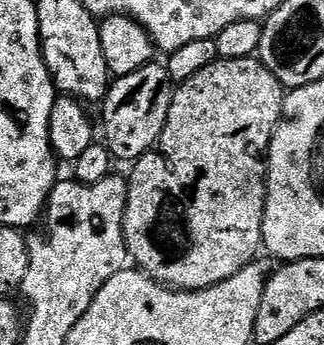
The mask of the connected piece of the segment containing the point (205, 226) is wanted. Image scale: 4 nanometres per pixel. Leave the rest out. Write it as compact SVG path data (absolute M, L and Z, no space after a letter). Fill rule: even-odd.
M257 57L241 58L240 60L219 58L217 62L208 64L208 68L204 68L204 72L196 72L196 76L192 76L192 80L181 83L175 89L174 99L168 110L167 122L163 126L162 135L158 138L156 148L150 149L142 158L135 161L132 166L134 171L128 174L130 195L124 216L126 248L137 269L149 274L163 286L175 290L203 290L236 276L245 266L249 266L259 257L258 250L260 254L263 249L262 225L266 211L266 176L270 141L274 139L274 130L282 120L283 101L283 86Z

